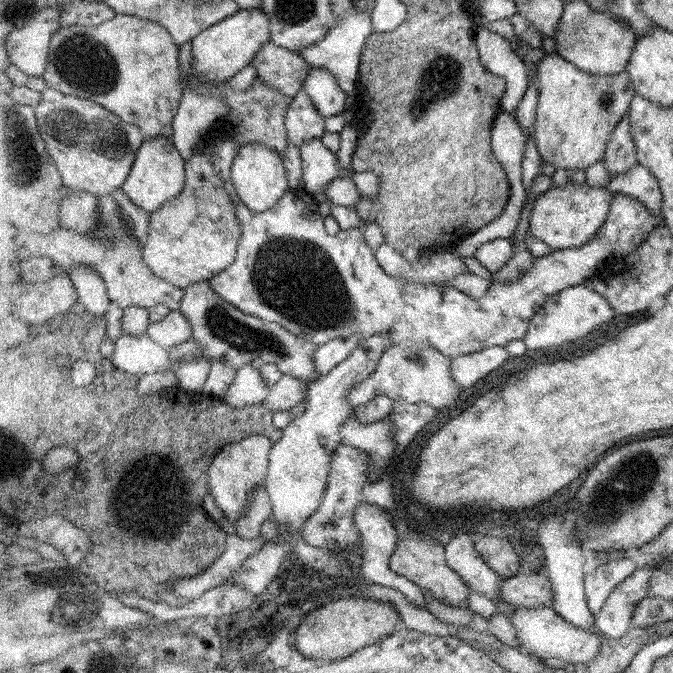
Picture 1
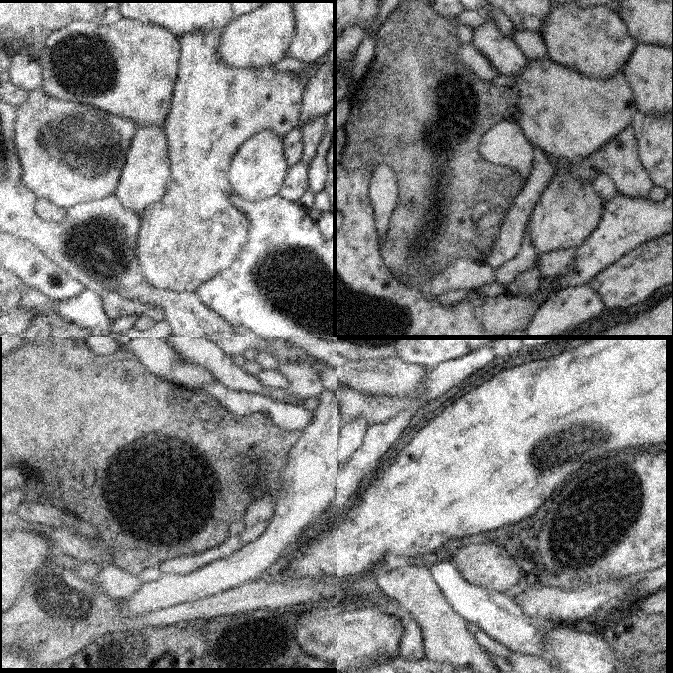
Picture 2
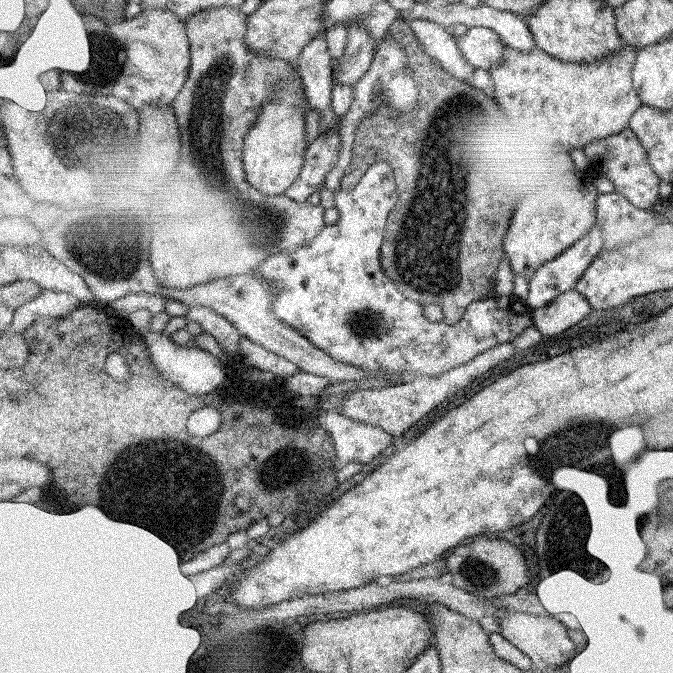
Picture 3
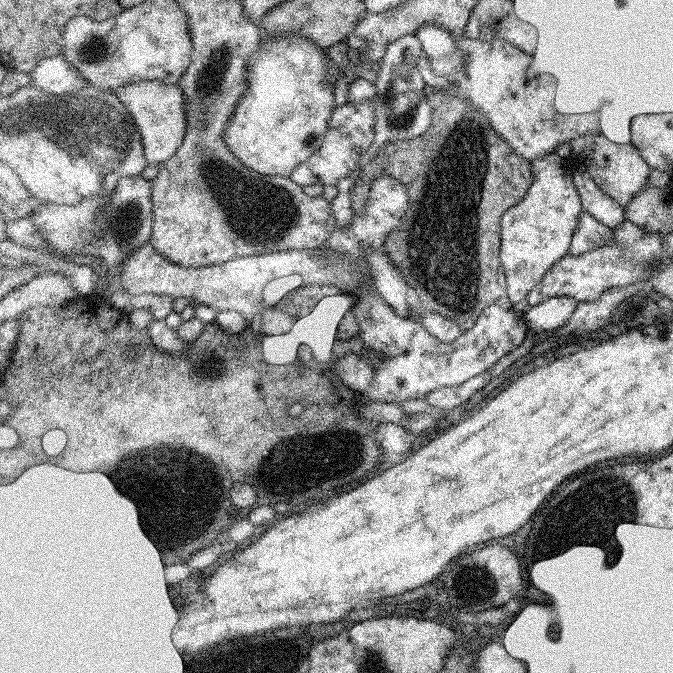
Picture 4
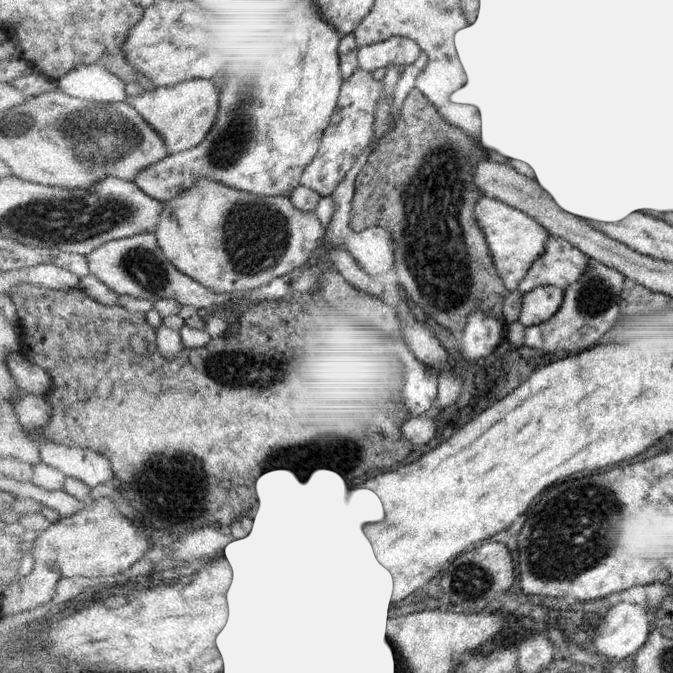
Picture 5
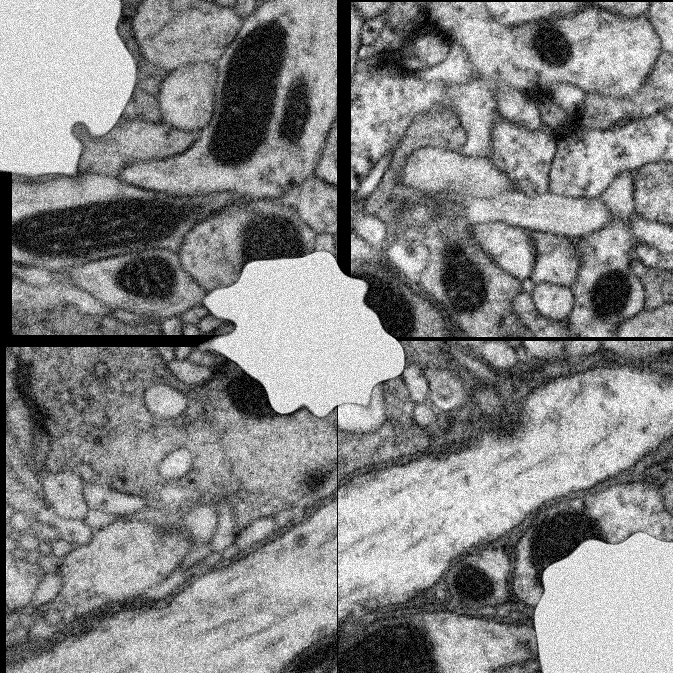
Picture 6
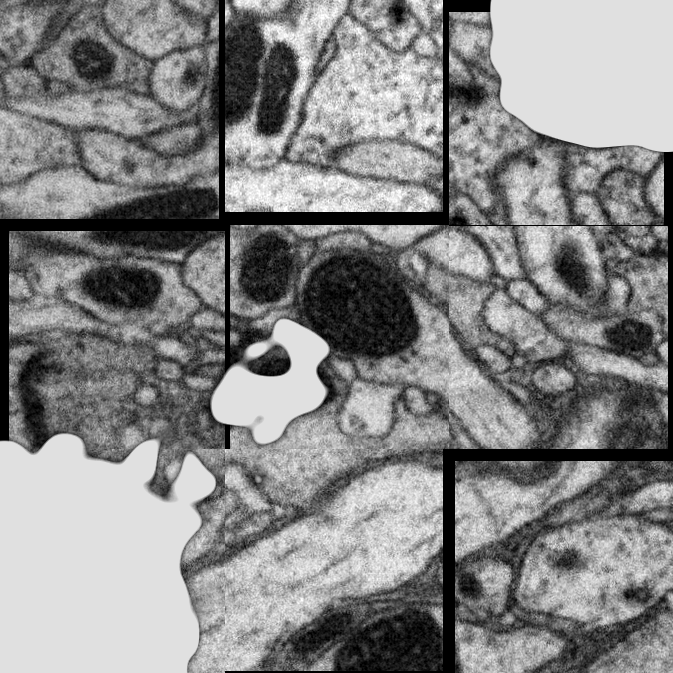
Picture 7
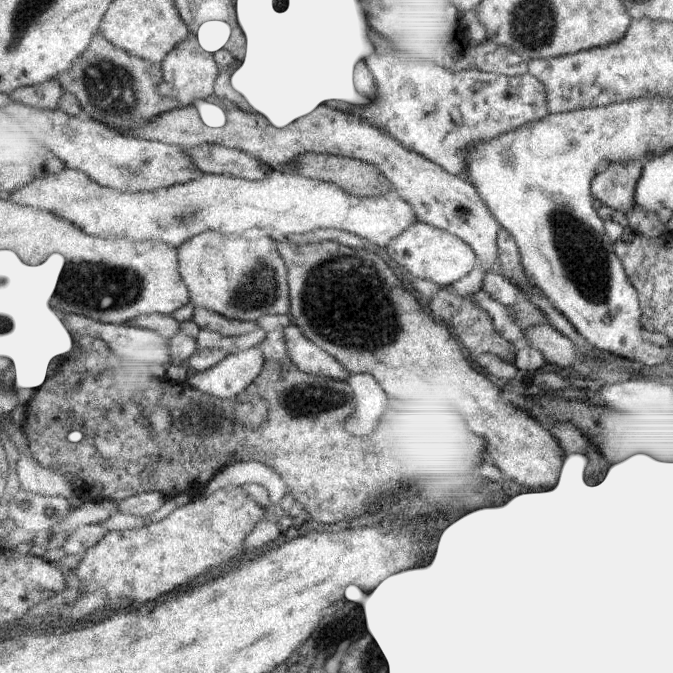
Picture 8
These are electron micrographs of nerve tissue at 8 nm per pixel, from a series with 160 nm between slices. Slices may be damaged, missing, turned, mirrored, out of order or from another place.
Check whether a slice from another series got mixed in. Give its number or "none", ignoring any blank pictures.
none

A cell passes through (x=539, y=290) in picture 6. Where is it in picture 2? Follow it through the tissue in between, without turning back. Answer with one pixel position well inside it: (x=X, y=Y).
(x=574, y=305)

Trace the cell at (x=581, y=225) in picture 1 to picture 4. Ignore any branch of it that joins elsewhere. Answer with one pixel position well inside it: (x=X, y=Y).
(x=536, y=235)

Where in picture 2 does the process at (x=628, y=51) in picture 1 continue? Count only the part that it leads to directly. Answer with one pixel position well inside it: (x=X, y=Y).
(x=594, y=40)

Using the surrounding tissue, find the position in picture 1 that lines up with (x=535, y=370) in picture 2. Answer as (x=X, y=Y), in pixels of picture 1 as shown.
(x=546, y=370)

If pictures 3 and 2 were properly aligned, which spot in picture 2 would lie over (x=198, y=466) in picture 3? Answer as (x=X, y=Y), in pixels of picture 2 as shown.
(x=200, y=460)

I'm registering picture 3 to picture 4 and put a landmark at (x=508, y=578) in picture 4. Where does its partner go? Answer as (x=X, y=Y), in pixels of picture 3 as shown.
(x=509, y=573)

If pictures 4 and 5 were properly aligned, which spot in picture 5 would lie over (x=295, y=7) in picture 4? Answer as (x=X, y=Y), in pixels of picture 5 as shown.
(x=301, y=10)

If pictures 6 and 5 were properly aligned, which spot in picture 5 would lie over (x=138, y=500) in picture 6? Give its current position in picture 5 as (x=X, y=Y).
(x=139, y=475)

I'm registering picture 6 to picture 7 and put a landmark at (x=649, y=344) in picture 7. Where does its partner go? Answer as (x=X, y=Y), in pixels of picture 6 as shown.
(x=655, y=347)

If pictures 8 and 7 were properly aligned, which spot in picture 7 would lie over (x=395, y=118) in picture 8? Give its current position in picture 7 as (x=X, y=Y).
(x=389, y=105)

